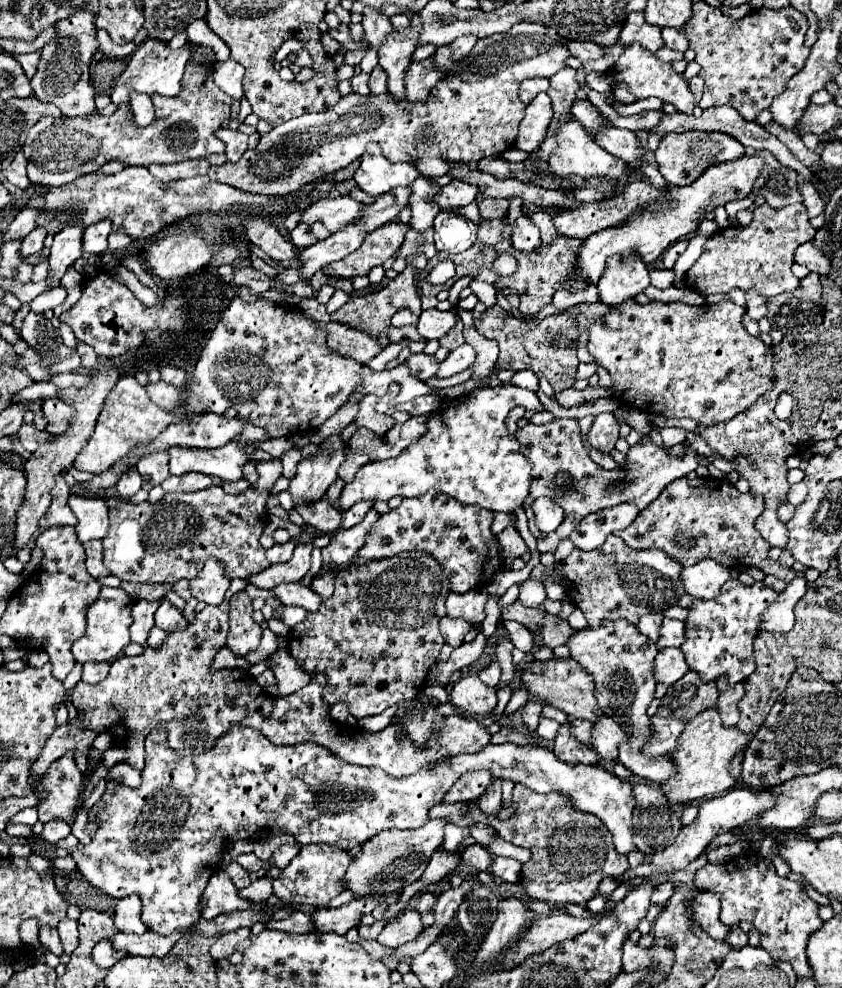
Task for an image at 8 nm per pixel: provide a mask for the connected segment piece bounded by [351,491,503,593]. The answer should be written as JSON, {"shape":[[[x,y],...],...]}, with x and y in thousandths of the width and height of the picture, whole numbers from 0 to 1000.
{"shape":[[[507,497],[500,503],[479,505],[471,515],[452,521],[452,525],[443,531],[438,546],[417,570],[455,566],[490,556],[510,558],[510,562],[524,570],[529,582],[533,582],[536,598],[552,600],[557,596],[571,594],[588,578],[597,576],[597,568],[593,564],[593,546],[583,537],[586,525],[586,517],[576,517],[567,511],[543,509],[529,499]]]}

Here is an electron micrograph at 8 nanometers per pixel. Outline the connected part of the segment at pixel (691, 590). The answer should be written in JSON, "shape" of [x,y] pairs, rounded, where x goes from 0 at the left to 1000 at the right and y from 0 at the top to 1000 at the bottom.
{"shape":[[[837,566],[828,572],[821,572],[809,580],[814,598],[828,606],[852,606],[856,602],[859,590],[866,584],[868,576],[847,566]]]}

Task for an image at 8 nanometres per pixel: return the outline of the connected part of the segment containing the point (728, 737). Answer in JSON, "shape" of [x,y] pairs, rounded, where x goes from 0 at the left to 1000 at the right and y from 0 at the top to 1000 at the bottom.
{"shape":[[[849,716],[837,718],[833,724],[821,728],[818,736],[814,736],[814,744],[809,744],[804,760],[799,760],[799,766],[804,768],[804,784],[785,795],[795,813],[821,813],[835,807],[852,807],[868,801],[875,795],[873,786],[868,784],[871,766],[885,760],[892,748],[892,742],[882,742],[875,736],[861,736]]]}

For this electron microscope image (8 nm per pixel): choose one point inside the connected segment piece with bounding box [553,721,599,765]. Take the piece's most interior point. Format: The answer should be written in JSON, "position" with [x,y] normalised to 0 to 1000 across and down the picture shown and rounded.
{"position":[673,757]}

